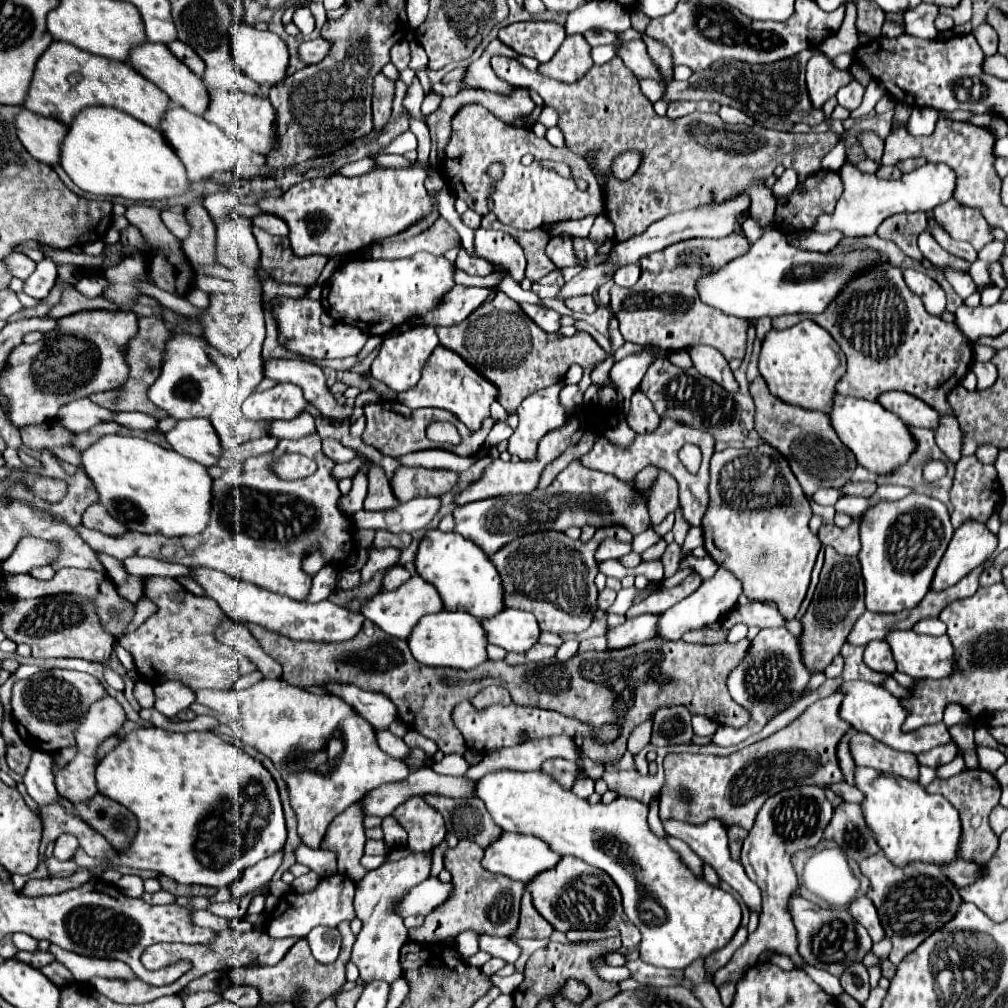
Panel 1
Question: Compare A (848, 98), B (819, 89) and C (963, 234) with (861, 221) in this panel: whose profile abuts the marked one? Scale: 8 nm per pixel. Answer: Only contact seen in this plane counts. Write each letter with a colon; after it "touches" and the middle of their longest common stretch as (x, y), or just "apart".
A: apart
B: apart
C: touches (940, 204)

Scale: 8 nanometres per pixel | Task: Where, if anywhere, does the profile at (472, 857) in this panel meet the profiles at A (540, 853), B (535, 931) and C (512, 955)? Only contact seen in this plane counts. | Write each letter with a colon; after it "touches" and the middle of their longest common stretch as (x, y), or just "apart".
A: touches (497, 873)
B: touches (519, 911)
C: touches (494, 935)

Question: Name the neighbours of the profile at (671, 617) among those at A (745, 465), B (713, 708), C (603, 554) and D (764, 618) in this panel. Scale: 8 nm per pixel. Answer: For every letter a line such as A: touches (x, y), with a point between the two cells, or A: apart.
A: touches (735, 575)
B: touches (667, 638)
C: apart
D: touches (720, 618)

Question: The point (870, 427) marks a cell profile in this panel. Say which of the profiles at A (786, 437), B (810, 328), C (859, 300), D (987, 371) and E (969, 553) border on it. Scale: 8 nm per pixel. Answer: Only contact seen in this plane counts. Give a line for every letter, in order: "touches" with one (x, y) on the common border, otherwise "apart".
A: touches (841, 440)
B: touches (832, 403)
C: touches (856, 396)
D: apart
E: apart

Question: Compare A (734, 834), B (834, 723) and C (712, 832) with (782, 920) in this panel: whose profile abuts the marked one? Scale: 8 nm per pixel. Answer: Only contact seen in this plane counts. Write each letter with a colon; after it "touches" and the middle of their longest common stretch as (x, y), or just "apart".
A: touches (741, 844)
B: touches (780, 791)
C: touches (755, 883)

